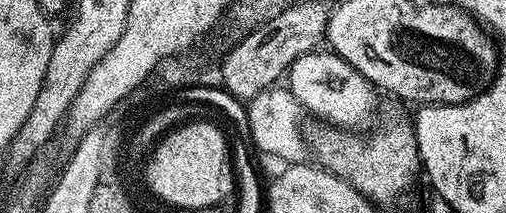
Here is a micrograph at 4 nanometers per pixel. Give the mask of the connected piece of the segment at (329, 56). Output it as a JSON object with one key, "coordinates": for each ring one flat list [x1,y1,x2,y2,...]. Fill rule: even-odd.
{"coordinates":[[316,49,303,55,289,72,289,89,304,112,317,115,340,129,362,132,375,115,376,88,360,71,353,69,339,55,327,49]]}

